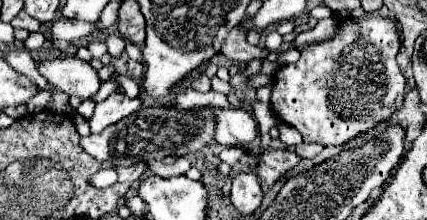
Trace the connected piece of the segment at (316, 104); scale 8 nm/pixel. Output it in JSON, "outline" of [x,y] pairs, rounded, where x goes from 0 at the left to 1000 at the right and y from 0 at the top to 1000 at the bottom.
{"outline":[[[864,73],[850,91],[799,91],[780,173],[710,218],[705,264],[691,291],[663,300],[639,336],[644,400],[635,427],[635,491],[644,491],[644,527],[696,582],[710,618],[710,645],[738,645],[756,664],[794,664],[845,600],[878,582],[888,555],[925,518],[944,473],[948,345],[925,273],[934,218],[939,191],[920,82]]]}

